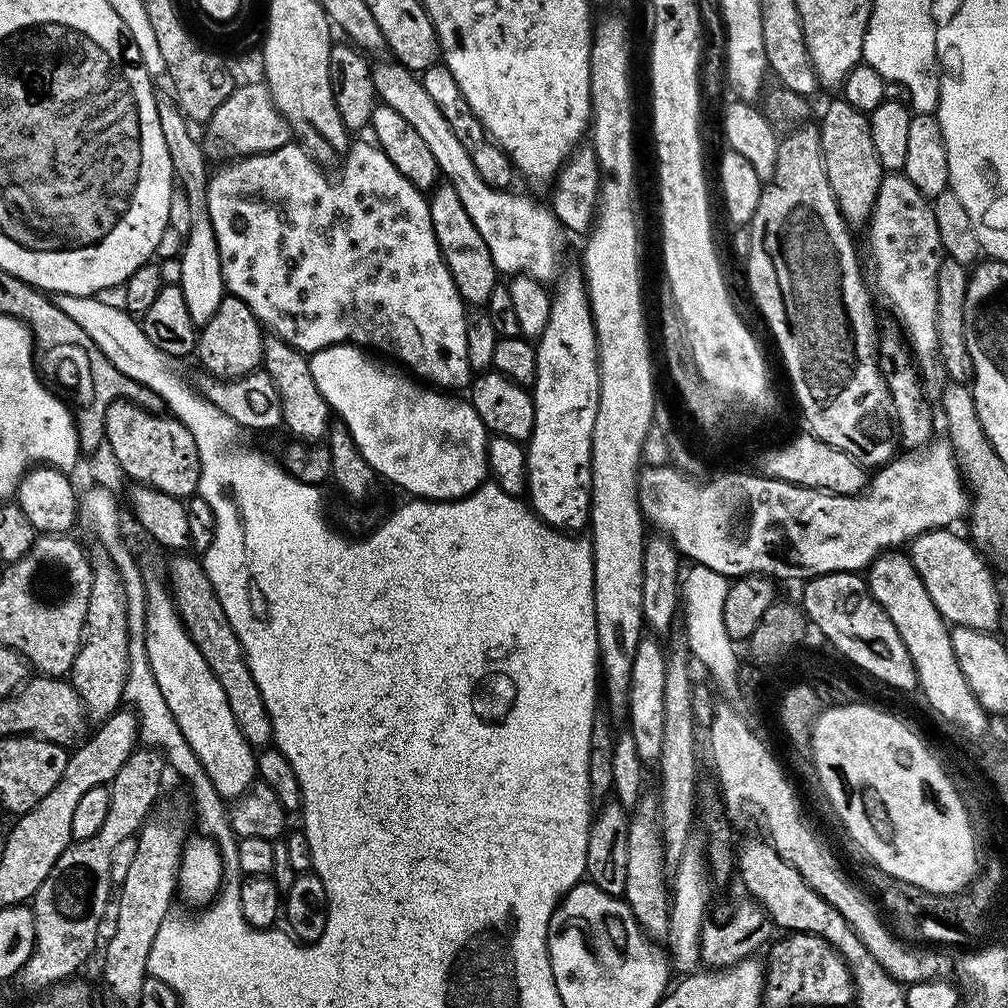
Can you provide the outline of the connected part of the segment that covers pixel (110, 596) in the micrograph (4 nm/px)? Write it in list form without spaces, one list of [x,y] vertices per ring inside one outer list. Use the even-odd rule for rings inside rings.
[[[97,563],[92,573],[88,613],[84,619],[84,638],[74,658],[70,682],[84,699],[89,721],[99,722],[117,711],[125,699],[125,684],[130,677],[128,655],[128,616],[124,586],[115,564]]]

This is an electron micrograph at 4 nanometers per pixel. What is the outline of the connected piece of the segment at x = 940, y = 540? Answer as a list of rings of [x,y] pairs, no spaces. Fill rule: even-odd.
[[[933,530],[923,532],[910,544],[910,555],[930,602],[938,606],[949,625],[958,628],[973,628],[979,632],[997,631],[1000,624],[1000,588],[983,560],[981,549],[964,536],[955,536],[952,530]],[[964,538],[964,540],[963,540]]]

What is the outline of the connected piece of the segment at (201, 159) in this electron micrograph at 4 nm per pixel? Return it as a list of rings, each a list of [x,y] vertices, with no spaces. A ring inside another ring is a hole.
[[[167,87],[156,88],[156,109],[158,110],[158,126],[162,126],[162,139],[166,141],[166,150],[170,150],[172,175],[183,188],[190,201],[190,230],[183,239],[184,249],[180,252],[180,277],[178,283],[183,292],[191,320],[203,326],[214,316],[222,298],[226,295],[222,278],[221,258],[218,254],[218,242],[214,234],[214,226],[210,222],[208,209],[208,182],[210,167],[198,141],[192,137],[190,121],[185,116],[173,93]],[[165,88],[165,89],[164,89]]]

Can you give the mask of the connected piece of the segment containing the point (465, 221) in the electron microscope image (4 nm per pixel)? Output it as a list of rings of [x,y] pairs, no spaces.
[[[446,182],[437,184],[428,196],[428,209],[440,253],[454,278],[456,289],[460,291],[460,297],[472,306],[487,305],[490,294],[498,286],[498,271],[494,258],[490,258],[486,241],[482,234],[478,234],[478,226],[470,222],[470,214],[466,214],[466,206],[462,206],[454,186]]]

